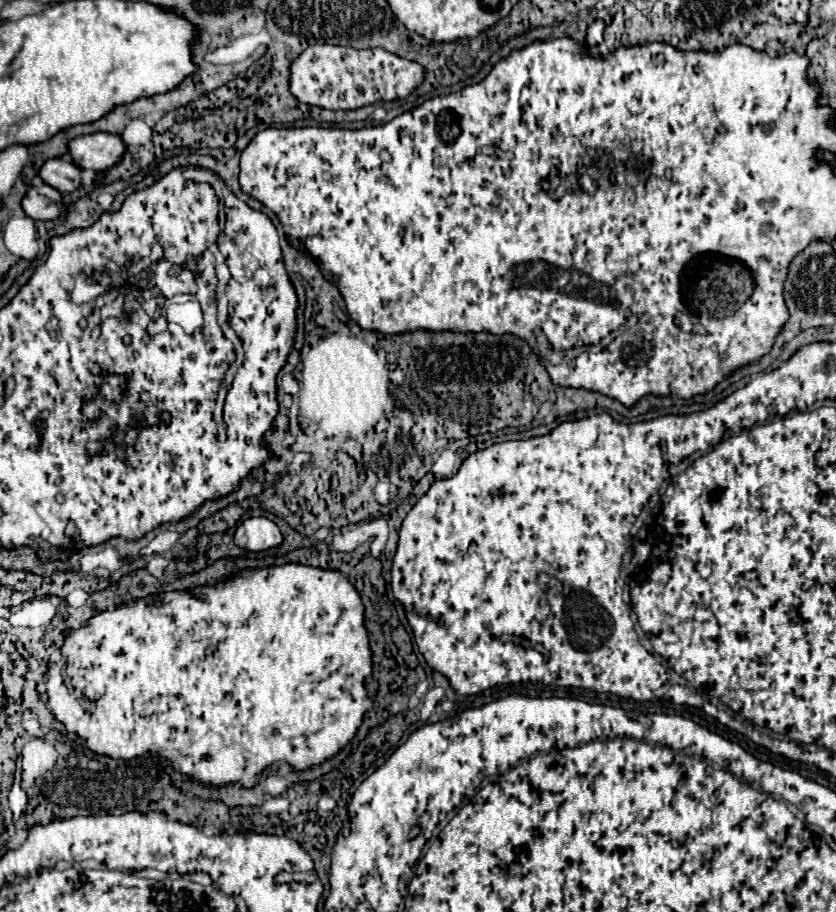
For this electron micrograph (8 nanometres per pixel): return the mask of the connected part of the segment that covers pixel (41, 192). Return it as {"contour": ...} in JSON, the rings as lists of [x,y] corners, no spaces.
{"contour":[[[48,184],[32,186],[22,198],[22,210],[32,220],[54,220],[62,208],[62,194]]]}

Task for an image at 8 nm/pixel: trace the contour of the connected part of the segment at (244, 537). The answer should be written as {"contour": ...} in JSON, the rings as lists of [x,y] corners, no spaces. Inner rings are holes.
{"contour":[[[248,518],[238,526],[234,534],[234,544],[248,552],[266,552],[270,548],[280,548],[282,542],[282,532],[268,518]]]}

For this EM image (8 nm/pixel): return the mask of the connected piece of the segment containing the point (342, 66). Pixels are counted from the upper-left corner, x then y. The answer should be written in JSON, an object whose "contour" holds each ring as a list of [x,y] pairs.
{"contour":[[[334,44],[308,46],[290,66],[290,92],[308,106],[326,110],[356,110],[374,102],[406,98],[422,84],[424,68],[384,48],[356,50]]]}

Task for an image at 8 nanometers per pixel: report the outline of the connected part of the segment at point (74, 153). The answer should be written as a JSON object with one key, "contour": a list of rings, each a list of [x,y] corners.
{"contour":[[[94,132],[70,140],[68,152],[78,168],[104,172],[120,160],[124,152],[124,144],[118,134]]]}

